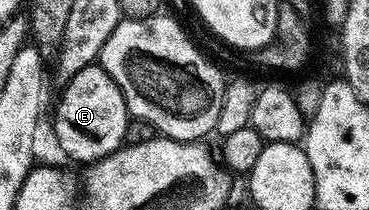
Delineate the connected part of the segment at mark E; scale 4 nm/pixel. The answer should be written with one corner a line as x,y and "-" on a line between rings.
97,63
88,64
84,70
69,77
65,84
66,89
54,112
54,136
63,154
79,160
82,166
89,166
123,147
128,136
126,127
132,124
132,117
126,111
124,98
110,75

